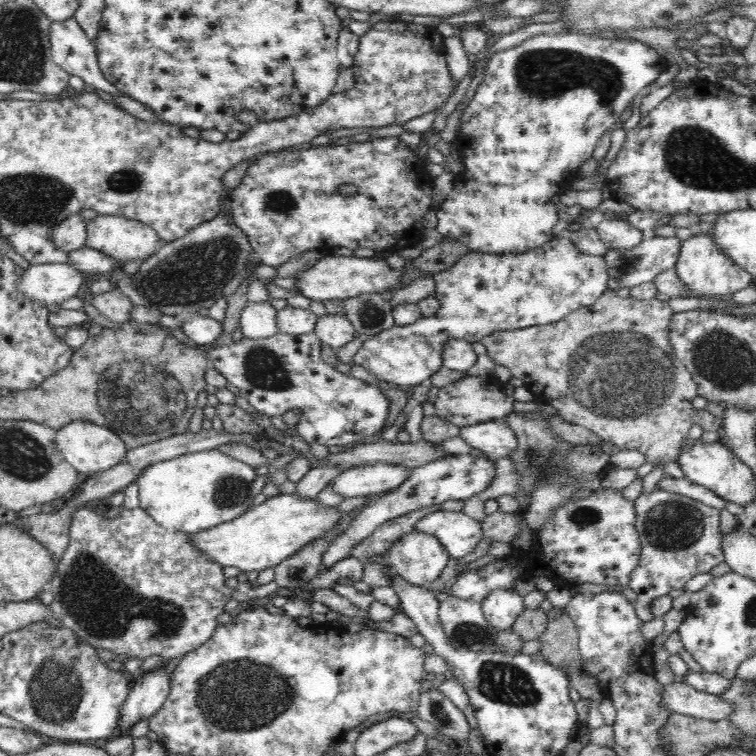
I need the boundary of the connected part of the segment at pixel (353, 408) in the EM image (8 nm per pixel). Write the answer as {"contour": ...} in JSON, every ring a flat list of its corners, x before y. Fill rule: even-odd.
{"contour":[[171,332,180,343,188,347,204,347,208,362,218,372,220,372,230,384,237,386,248,402,263,416,267,416,275,421,290,412,290,410,299,410,302,418,299,418,296,430,302,440,307,443,318,443,324,446,348,446,355,444,372,435,383,433,388,420,388,410,390,410,390,401,380,388,376,385,368,384,364,380,356,381,349,373,342,373,328,364,322,356,321,350,323,342,318,338,315,332,308,334,284,334,276,333,268,338,249,338,240,339,237,342,231,341,228,344,222,344,214,347,213,345,198,345,194,340,190,340,182,332],[330,414,336,414,334,420,330,420],[312,420,322,420,321,430,312,430]]}

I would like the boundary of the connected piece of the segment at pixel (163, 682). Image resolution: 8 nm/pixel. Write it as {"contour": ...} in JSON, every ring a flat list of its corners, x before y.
{"contour":[[171,666,138,674,128,698,120,708,117,722,119,735,127,733,136,722,154,717,159,712,164,702,168,700,170,682,172,682]]}

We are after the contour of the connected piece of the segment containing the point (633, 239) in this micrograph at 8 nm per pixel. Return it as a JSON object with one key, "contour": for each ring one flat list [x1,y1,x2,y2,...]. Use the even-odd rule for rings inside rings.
{"contour":[[604,219,598,224,596,230,608,250,632,250,647,236,632,227,628,220]]}

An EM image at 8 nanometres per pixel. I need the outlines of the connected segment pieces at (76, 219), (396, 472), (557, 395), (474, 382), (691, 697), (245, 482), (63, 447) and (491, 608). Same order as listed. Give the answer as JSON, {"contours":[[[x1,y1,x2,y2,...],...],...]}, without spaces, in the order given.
{"contours":[[[80,214,73,215,51,231,52,243,65,253,86,246,87,221]],[[364,464,344,469,330,482,331,489,345,498,367,496,397,489,410,475,411,469,392,464]],[[611,289,606,290,601,298,596,300,592,306,573,310,558,322,551,322,547,325,534,325,528,328,520,328,516,330,498,330,488,334,481,343,486,347,488,356,496,364,509,368,514,378,524,380,523,386,527,387,534,396,534,401,550,404,558,410,558,414,569,423,580,425,592,431,596,436,600,437,604,443,612,443,620,449,639,450,644,454,646,462,653,464,653,469,643,478,643,491,650,494,656,490,656,482,660,482,664,476,664,466,668,462,677,462,678,454,682,448,682,442,689,436,689,430,695,422,692,420,692,400,696,398,697,384,693,381,693,376,689,370,686,370,685,364,674,354,672,343,670,343,670,335,668,335,668,326,674,310,672,310,668,302,660,302,656,298,651,300,637,300,632,297,620,298]],[[466,375,452,384,443,386,438,391,438,396,433,402,436,415,459,427,472,426,478,422,505,419,514,412,514,397,504,393,504,385,495,376,470,376]],[[685,683,662,685,662,703,672,713,684,714,708,721,727,719,732,714,732,705,718,695,699,692]],[[218,449,155,462,137,478,139,507,164,528,197,533,238,518,254,504,254,497,260,494,267,479,267,475,258,475,254,470]],[[75,420,70,421,63,427,57,431,55,443,66,462,69,462,80,473,82,478,118,464,127,453,126,443,119,438,118,434,108,430,105,426,88,421]],[[494,590,482,600,481,609,492,629,508,631,525,609,523,597,516,590]]]}

